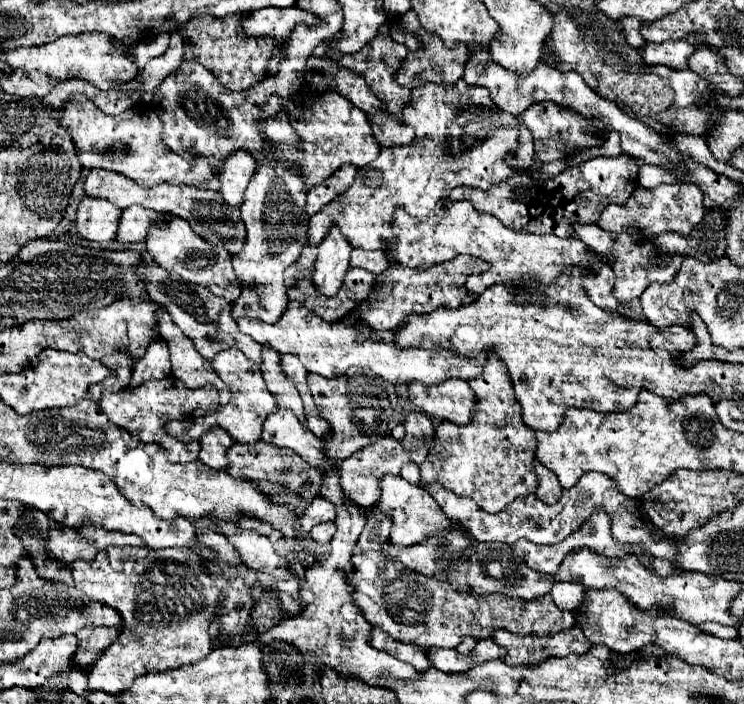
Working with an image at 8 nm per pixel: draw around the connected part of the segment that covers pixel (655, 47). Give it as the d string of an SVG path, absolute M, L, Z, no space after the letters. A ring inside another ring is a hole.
M685 40L665 42L665 44L647 44L641 48L641 56L647 64L665 64L675 70L687 68L687 58L693 54L693 46L689 46Z

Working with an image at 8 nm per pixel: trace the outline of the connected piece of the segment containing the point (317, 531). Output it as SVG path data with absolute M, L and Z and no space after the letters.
M323 522L323 524L317 524L313 530L311 530L311 538L317 540L317 542L329 542L335 534L335 522Z

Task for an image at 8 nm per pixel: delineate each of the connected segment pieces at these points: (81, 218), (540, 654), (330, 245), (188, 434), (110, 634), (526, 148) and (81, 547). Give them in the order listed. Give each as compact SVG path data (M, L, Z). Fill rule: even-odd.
M83 196L75 218L77 234L87 242L107 244L115 238L119 216L121 210L117 210L109 200Z
M575 626L567 630L567 633L557 632L556 634L549 634L549 636L537 636L537 634L531 634L531 636L521 636L521 634L513 634L505 628L499 628L493 632L493 640L503 646L507 650L507 654L503 656L503 660L507 664L533 664L533 662L539 662L541 658L547 658L547 656L567 656L567 654L583 654L585 650L589 650L592 644L588 642L580 626Z
M331 224L327 236L319 244L313 276L317 290L321 290L325 296L333 296L341 288L345 270L349 268L349 252L351 246L341 234L341 228L337 224Z
M227 348L217 352L215 358L207 360L213 368L213 372L229 386L231 390L231 402L224 406L219 406L216 410L209 411L205 416L199 416L199 422L191 422L189 418L185 420L171 420L165 424L165 432L177 440L199 440L207 430L211 430L213 426L223 428L225 432L229 432L229 436L235 442L247 442L253 444L261 438L261 430L263 430L263 422L269 416L269 412L277 410L277 400L275 396L267 390L263 374L259 370L259 366L255 362L251 362L249 358L245 358L245 354L241 354L241 350L237 348Z
M101 626L101 628L91 628L91 638L89 640L79 640L79 650L85 650L85 648L91 648L91 650L97 650L97 652L103 652L109 644L113 644L117 640L119 632L117 628L107 628L107 626Z
M519 120L519 128L521 128L521 134L519 134L521 146L519 146L517 154L513 154L509 158L509 166L517 168L517 170L525 170L531 164L531 160L535 156L535 150L533 150L533 136L529 134L529 130L525 130L525 126L523 126L521 120Z
M67 528L63 534L53 532L53 538L49 542L49 552L57 554L57 558L61 558L65 564L73 564L75 560L93 562L95 554L97 554L93 550L93 546L85 546L85 542L75 538L73 528Z

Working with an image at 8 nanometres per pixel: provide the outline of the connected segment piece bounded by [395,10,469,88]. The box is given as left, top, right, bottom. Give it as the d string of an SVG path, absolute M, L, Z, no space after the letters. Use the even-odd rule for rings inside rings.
M409 10L409 12L405 12L401 16L401 28L399 30L401 32L407 30L409 34L415 34L421 40L421 46L417 50L409 50L407 58L401 62L401 68L395 74L395 80L401 86L405 86L405 88L417 88L417 86L423 86L427 82L439 82L439 84L447 82L447 84L451 84L451 82L457 82L461 78L463 66L465 66L465 62L469 58L469 50L465 46L455 46L453 50L445 50L441 38L425 34L425 30L421 30L421 24L417 22L417 16L413 14L413 10Z

